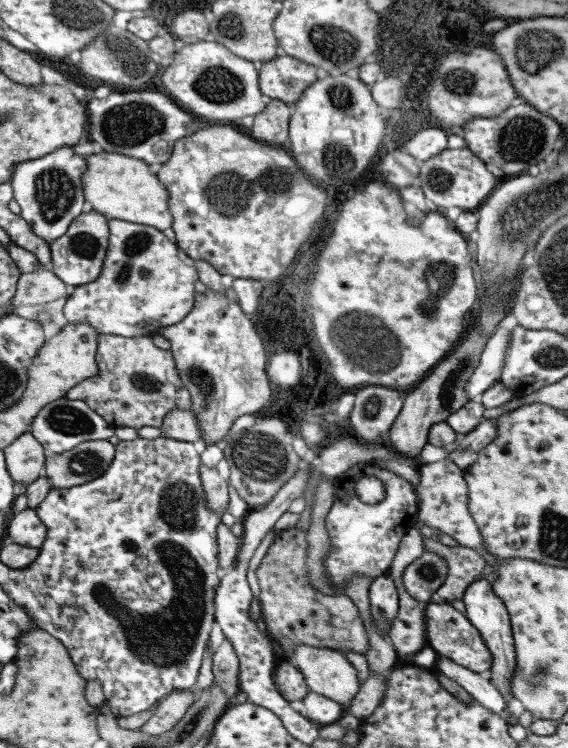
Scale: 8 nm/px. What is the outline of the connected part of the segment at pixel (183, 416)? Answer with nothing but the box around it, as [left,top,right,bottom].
[160,409,201,443]

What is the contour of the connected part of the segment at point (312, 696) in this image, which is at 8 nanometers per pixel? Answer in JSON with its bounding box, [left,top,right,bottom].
[292,691,345,726]

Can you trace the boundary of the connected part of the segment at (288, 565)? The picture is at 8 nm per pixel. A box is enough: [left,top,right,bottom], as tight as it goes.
[254,527,368,657]

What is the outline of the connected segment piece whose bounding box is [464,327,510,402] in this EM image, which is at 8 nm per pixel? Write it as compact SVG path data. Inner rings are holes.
M497 327L496 331L487 339L485 346L482 348L479 362L464 386L469 402L473 402L473 400L477 402L475 396L479 396L484 390L497 382L503 366L504 352L509 337L510 330Z

